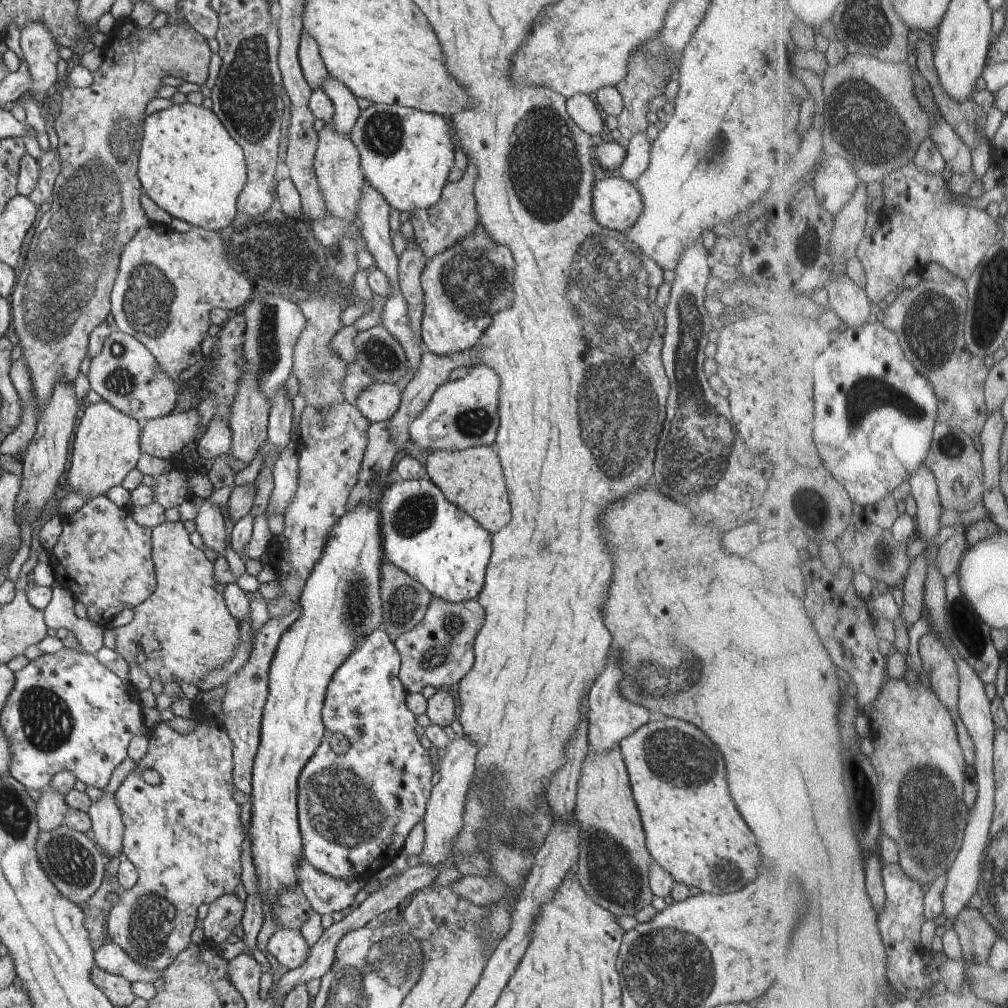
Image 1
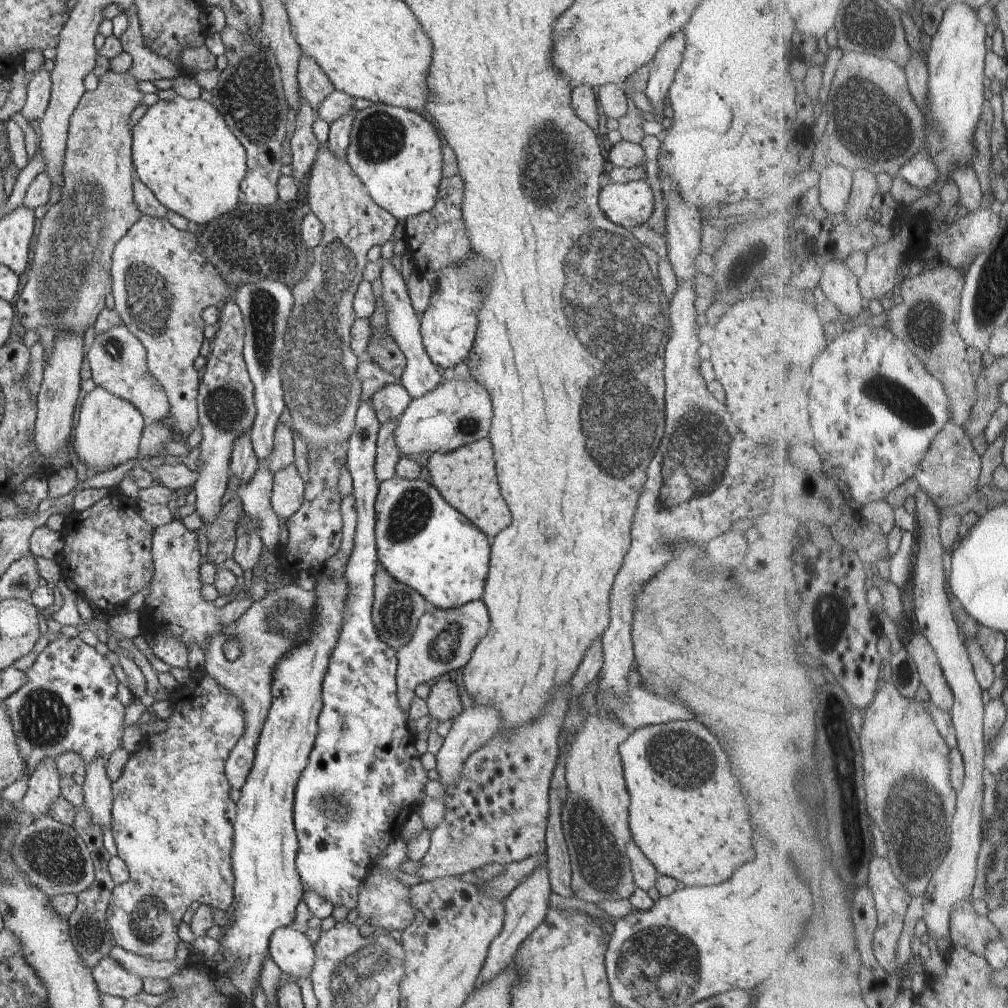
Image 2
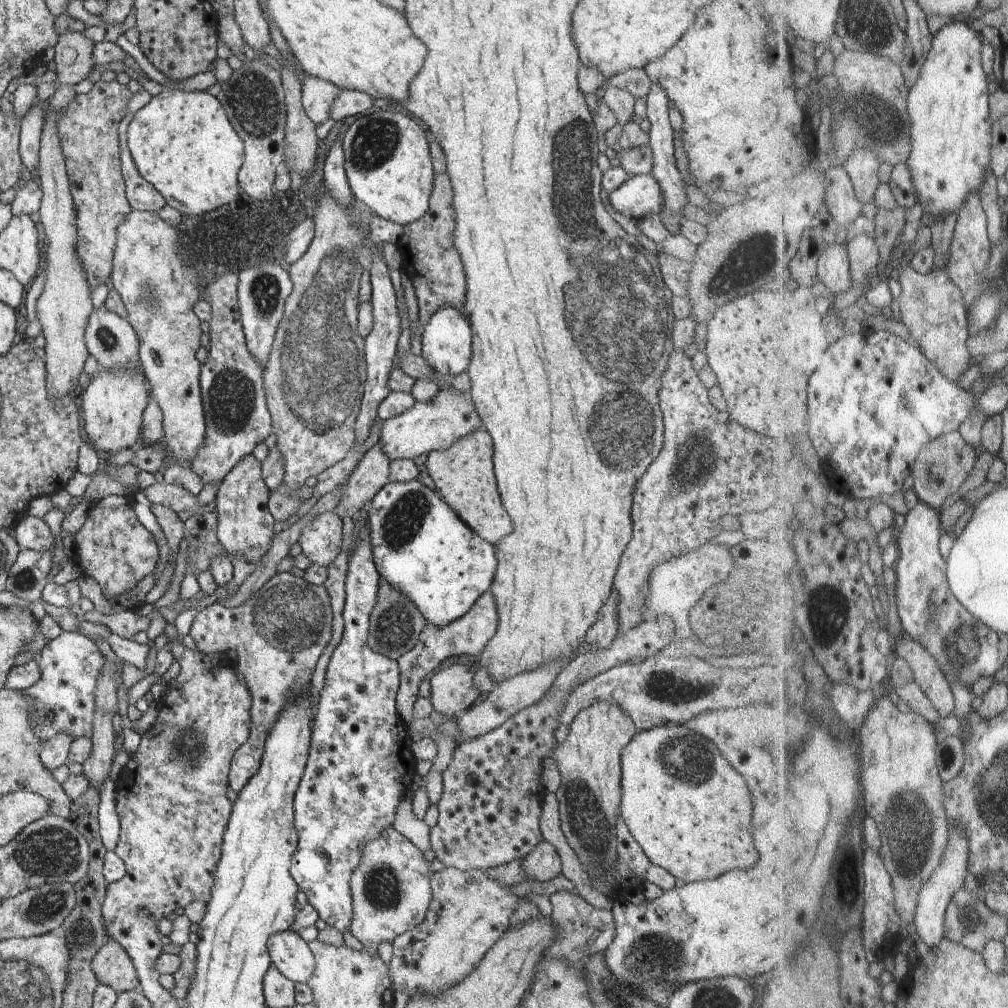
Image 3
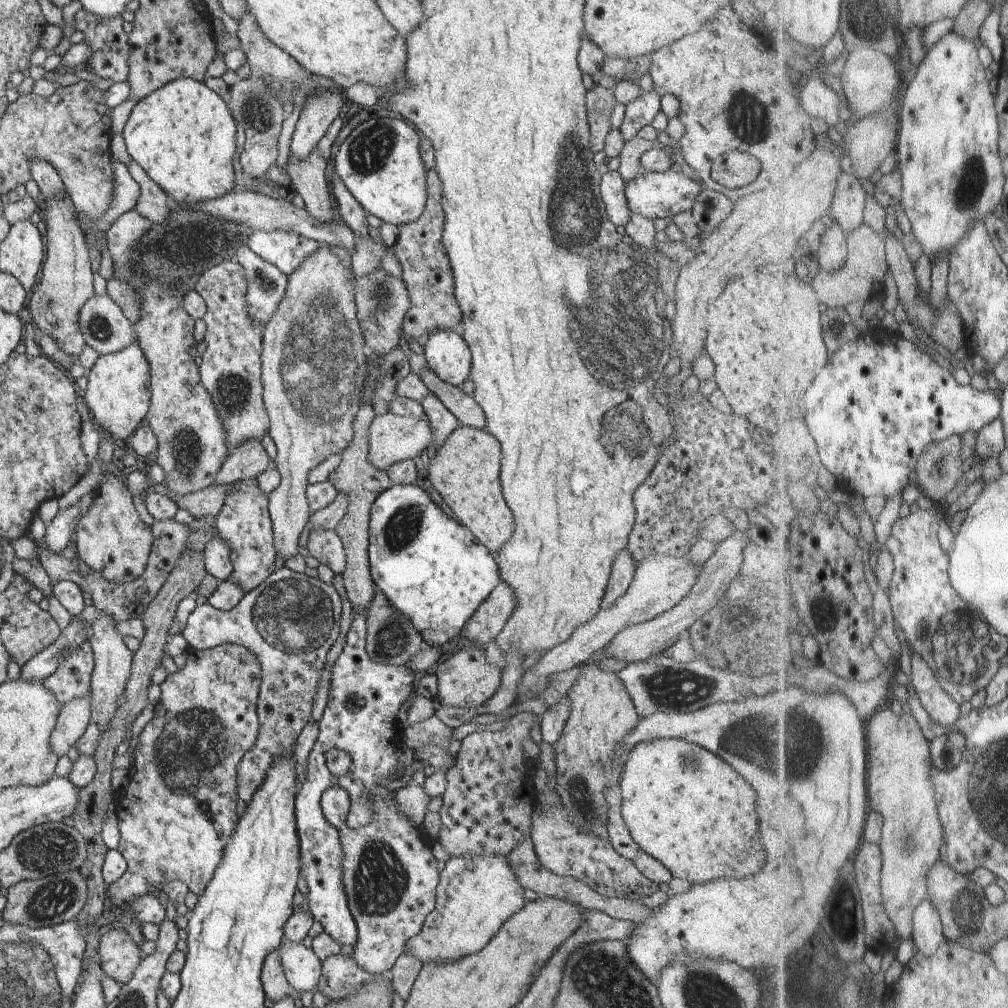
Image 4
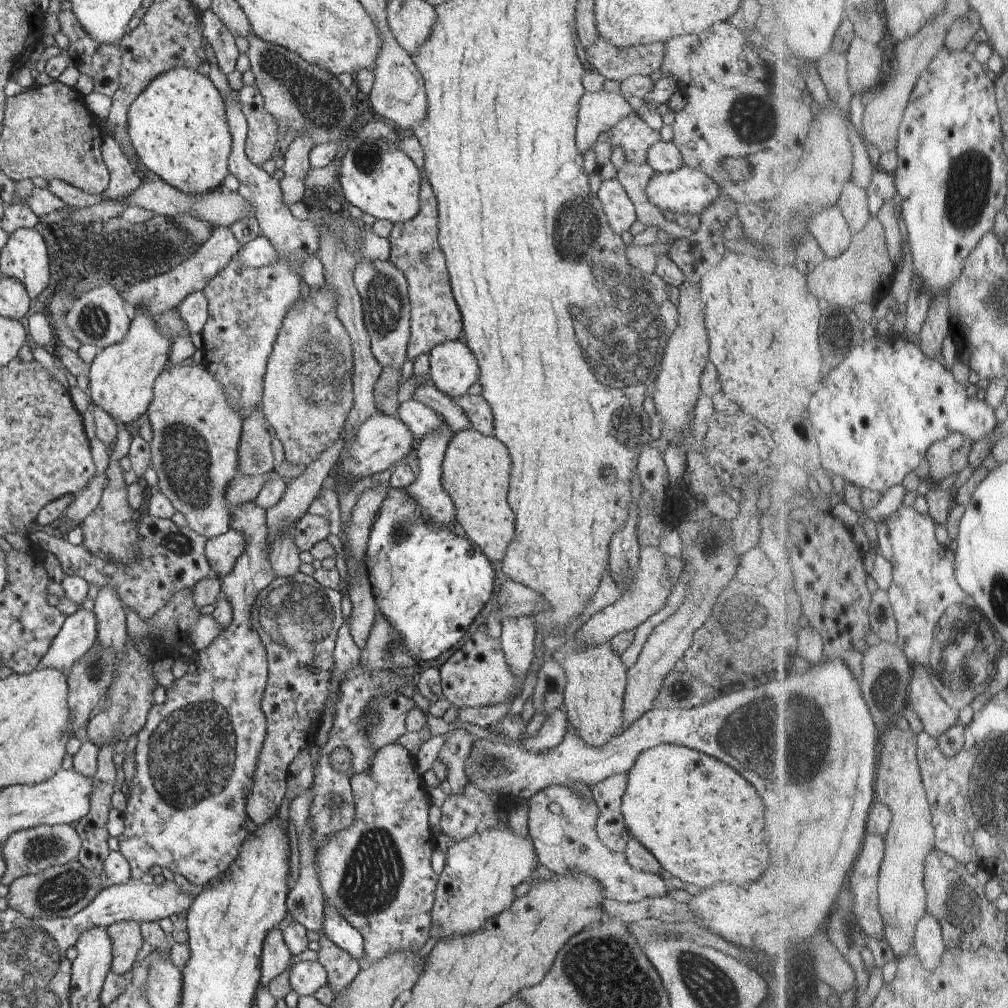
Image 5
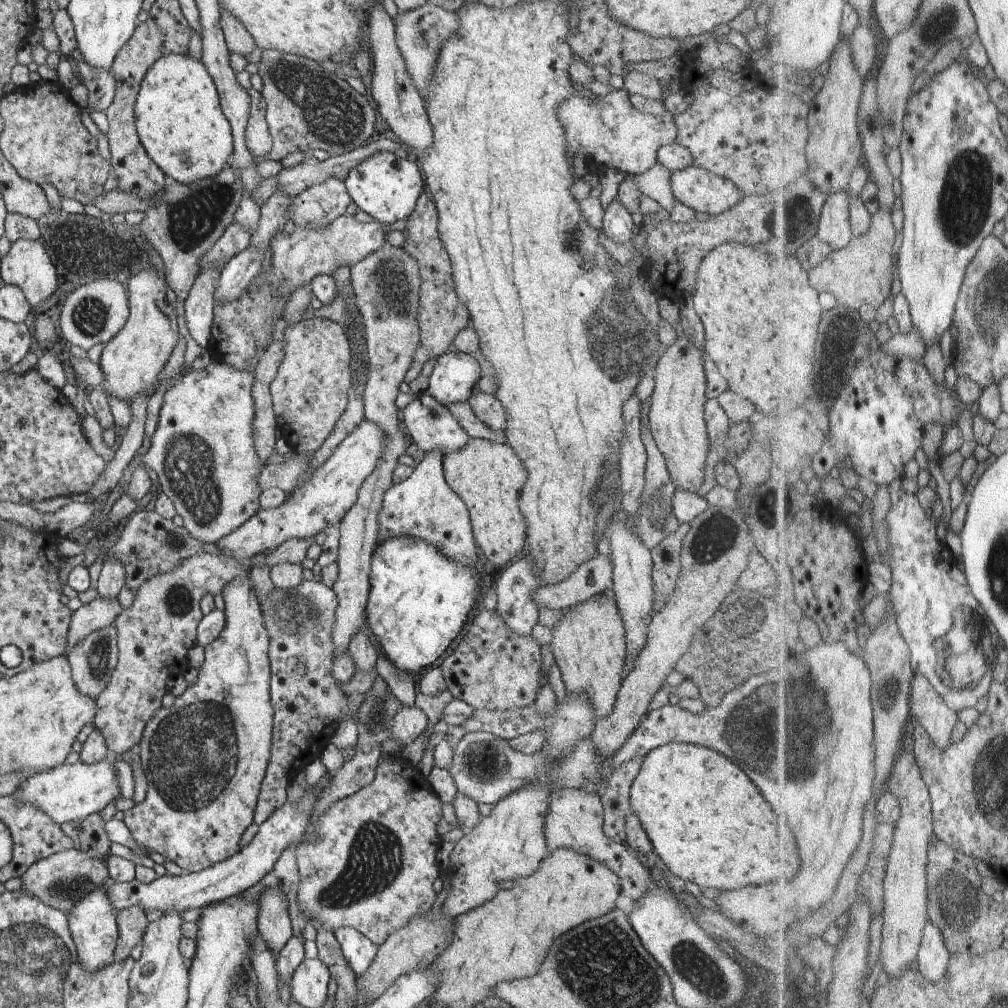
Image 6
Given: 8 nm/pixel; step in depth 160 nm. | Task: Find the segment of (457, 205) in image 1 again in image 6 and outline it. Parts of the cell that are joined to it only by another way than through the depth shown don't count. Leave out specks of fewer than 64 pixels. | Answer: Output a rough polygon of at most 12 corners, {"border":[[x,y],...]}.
{"border":[[419,194],[402,248],[419,268],[421,338],[404,374],[451,350],[467,327],[437,210]]}

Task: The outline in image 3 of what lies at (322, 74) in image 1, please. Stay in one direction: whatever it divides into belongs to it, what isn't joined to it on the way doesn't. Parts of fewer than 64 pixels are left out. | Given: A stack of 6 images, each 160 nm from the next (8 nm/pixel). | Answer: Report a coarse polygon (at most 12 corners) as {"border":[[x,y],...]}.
{"border":[[304,75],[300,101],[310,124],[328,118],[340,93],[326,80]]}

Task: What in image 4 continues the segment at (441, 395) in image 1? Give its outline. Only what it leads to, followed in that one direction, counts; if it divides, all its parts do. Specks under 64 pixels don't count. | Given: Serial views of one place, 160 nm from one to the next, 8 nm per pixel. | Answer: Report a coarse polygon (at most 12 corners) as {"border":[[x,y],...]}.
{"border":[[425,415],[372,418],[368,459],[380,471],[432,443]]}

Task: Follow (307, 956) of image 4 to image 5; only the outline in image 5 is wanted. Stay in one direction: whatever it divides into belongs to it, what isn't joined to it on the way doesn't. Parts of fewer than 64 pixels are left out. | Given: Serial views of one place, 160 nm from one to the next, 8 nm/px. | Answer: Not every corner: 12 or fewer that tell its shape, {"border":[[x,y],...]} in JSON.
{"border":[[294,959],[288,970],[298,996],[327,984],[317,961]]}

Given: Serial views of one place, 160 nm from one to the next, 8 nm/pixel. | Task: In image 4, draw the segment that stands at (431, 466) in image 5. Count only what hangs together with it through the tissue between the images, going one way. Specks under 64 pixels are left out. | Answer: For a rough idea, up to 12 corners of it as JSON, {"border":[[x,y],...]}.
{"border":[[434,393],[419,404],[432,430],[431,458],[458,420]]}

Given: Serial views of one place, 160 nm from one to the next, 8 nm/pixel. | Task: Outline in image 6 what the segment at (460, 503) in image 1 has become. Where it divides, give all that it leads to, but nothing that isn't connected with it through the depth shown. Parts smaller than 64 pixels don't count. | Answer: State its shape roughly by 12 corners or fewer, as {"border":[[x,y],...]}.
{"border":[[505,443],[442,456],[475,544],[495,568],[525,547],[527,470]]}

